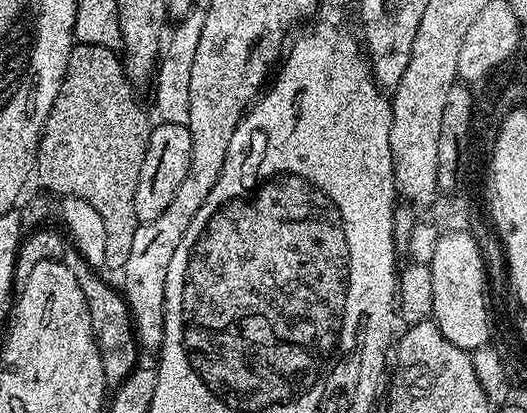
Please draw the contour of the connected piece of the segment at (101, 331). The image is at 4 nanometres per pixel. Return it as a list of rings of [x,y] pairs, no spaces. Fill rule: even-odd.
[[[64,239],[61,242],[57,261],[65,267],[69,267],[69,271],[73,271],[73,275],[85,295],[85,303],[89,307],[89,323],[93,327],[93,339],[97,343],[97,351],[101,355],[101,371],[105,371],[105,383],[108,390],[117,390],[141,361],[139,360],[141,350],[138,341],[135,340],[135,324],[131,321],[127,298],[116,286],[114,289],[109,282],[99,278],[100,274],[88,265],[70,240]]]

